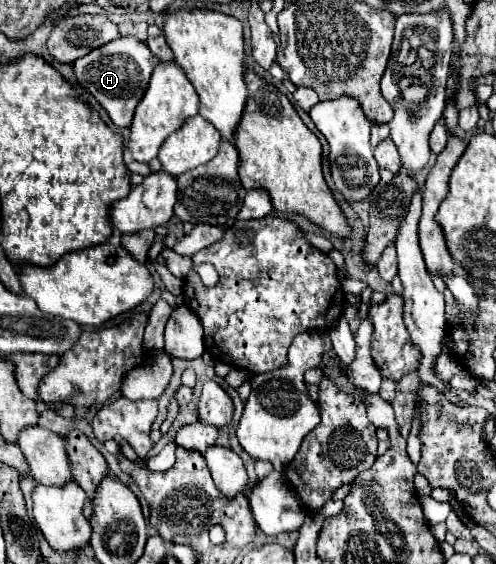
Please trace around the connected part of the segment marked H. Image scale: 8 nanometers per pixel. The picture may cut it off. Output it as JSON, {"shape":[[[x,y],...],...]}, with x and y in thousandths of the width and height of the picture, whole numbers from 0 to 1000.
{"shape":[[[242,64],[234,74],[218,74],[169,103],[157,103],[149,110],[149,128],[161,152],[173,156],[210,188],[234,227],[258,227],[319,110],[323,106],[298,89],[290,74],[274,71],[270,64]]]}

